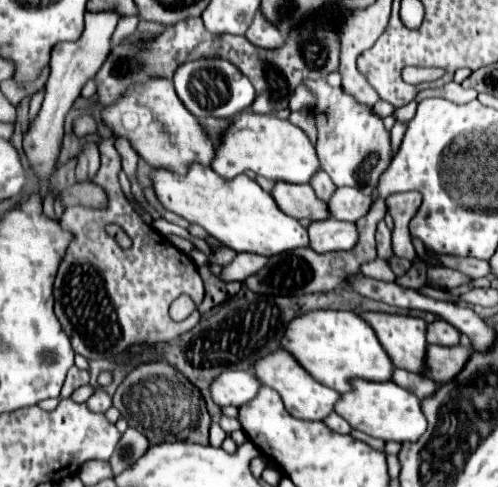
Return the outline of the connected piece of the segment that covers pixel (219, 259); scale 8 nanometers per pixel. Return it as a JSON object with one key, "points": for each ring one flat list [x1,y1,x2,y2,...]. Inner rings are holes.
{"points":[[220,244,218,247,210,247,212,254,209,258,210,264,228,264,236,256,236,252,231,248,226,248,225,245]]}

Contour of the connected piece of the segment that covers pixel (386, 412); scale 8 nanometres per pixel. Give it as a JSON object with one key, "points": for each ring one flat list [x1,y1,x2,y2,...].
{"points":[[354,380,354,392,340,394,334,412,340,414,354,430,362,430,368,436,384,442,414,442,426,430,426,418,420,408,420,400,408,390,386,380,386,384,374,384,370,380]]}

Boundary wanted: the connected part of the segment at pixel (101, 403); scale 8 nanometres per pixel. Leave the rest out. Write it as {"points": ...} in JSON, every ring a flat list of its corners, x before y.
{"points":[[96,388,96,394,92,394,86,404,92,412,106,412,112,406,112,398,102,388]]}

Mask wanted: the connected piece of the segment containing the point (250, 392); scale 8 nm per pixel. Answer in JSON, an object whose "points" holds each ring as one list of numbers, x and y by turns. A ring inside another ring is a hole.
{"points":[[230,370,210,384,210,394,218,406,242,406,258,394,258,388,260,382,252,372]]}

